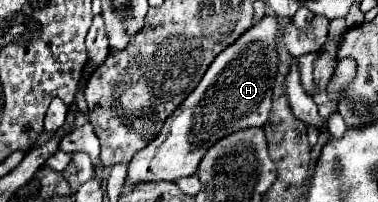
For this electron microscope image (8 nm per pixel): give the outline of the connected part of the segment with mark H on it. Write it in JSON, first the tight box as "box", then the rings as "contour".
{"box":[125,16,279,186],"contour":[[[265,16],[255,22],[245,34],[241,34],[237,42],[217,54],[199,86],[165,120],[159,136],[149,146],[145,146],[145,150],[139,150],[139,154],[133,156],[125,180],[127,186],[149,180],[175,182],[177,178],[191,176],[195,174],[199,160],[203,158],[207,148],[219,138],[249,126],[263,126],[267,122],[279,64],[277,32],[277,18]]]}

